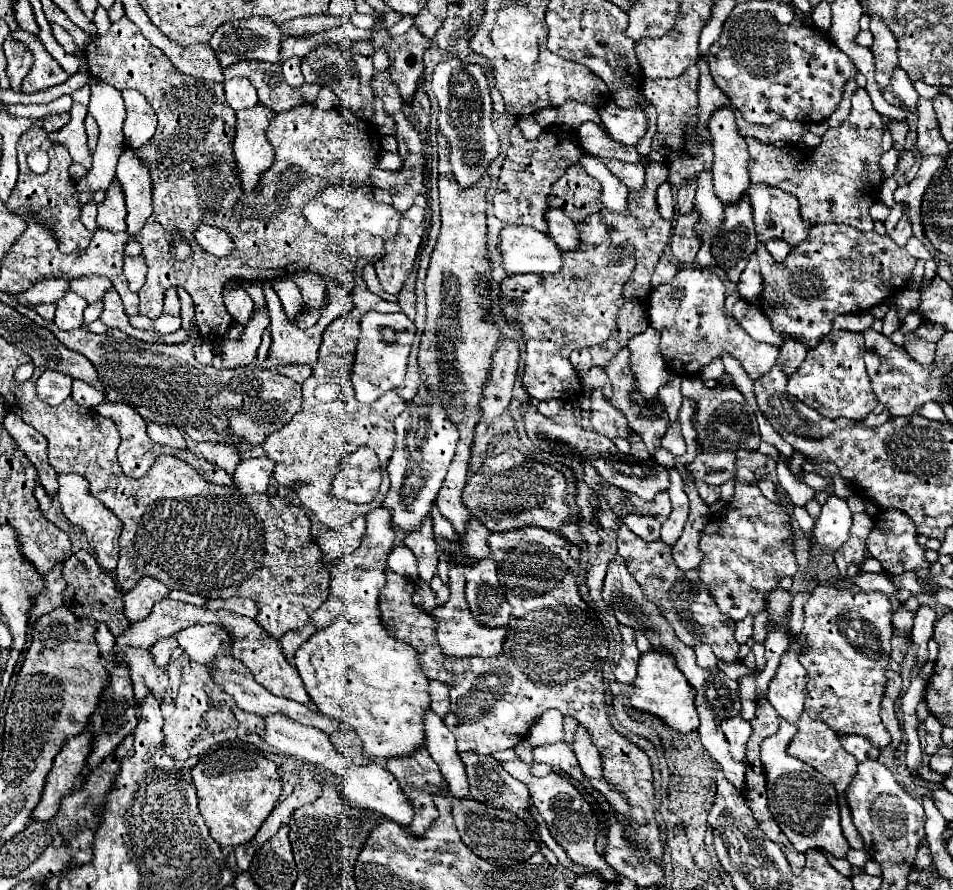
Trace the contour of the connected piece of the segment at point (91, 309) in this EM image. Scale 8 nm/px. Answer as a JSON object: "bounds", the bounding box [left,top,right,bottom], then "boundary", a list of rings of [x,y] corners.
{"bounds":[84,301,104,323],"boundary":[[[96,301],[96,303],[88,305],[88,307],[84,309],[84,323],[92,323],[92,321],[100,319],[102,309],[104,309],[104,301]]]}

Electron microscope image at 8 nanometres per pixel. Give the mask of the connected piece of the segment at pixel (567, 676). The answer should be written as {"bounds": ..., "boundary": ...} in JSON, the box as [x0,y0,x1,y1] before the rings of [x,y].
{"bounds":[378,527,662,863],"boundary":[[[522,527],[506,533],[490,533],[488,547],[492,557],[498,565],[498,581],[504,587],[506,601],[512,605],[510,621],[508,621],[508,635],[502,647],[502,653],[490,659],[480,657],[450,657],[442,651],[436,641],[436,621],[432,615],[418,609],[412,601],[414,595],[414,581],[386,571],[386,585],[380,591],[378,607],[380,619],[386,629],[394,633],[398,641],[412,645],[418,651],[424,675],[428,679],[440,679],[450,687],[450,713],[444,717],[444,725],[458,737],[458,753],[476,751],[480,755],[490,755],[498,749],[512,749],[528,729],[540,719],[540,715],[548,709],[558,709],[562,715],[570,715],[576,719],[584,729],[588,729],[592,743],[600,751],[602,757],[602,779],[616,787],[624,795],[630,805],[628,823],[636,827],[626,827],[626,837],[634,847],[634,855],[642,861],[662,863],[662,843],[660,843],[660,827],[654,821],[654,787],[652,787],[652,765],[648,755],[638,749],[634,743],[618,735],[606,713],[604,705],[604,667],[612,663],[616,651],[620,651],[620,635],[610,631],[610,625],[598,621],[594,609],[586,605],[578,595],[576,575],[578,575],[578,555],[580,549],[570,545],[566,539],[556,535],[554,531],[536,529],[536,527]]]}

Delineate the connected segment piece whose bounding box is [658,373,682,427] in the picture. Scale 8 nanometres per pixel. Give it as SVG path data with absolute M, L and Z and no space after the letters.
M676 373L670 375L670 383L664 385L664 389L660 389L658 397L664 401L666 405L666 413L668 413L668 427L672 427L678 421L678 411L682 405L682 395L680 395L680 377L676 377Z

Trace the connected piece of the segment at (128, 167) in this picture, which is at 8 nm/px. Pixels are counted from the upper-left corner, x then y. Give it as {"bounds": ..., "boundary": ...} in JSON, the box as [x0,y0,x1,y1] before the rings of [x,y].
{"bounds":[116,149,152,255],"boundary":[[[124,149],[118,167],[116,167],[116,179],[120,179],[124,195],[126,195],[126,207],[128,207],[128,233],[130,241],[126,243],[128,255],[140,255],[142,247],[136,241],[136,233],[144,227],[146,219],[152,215],[152,177],[148,167],[134,155],[134,149]]]}

